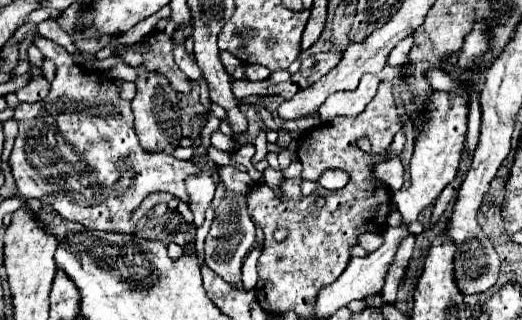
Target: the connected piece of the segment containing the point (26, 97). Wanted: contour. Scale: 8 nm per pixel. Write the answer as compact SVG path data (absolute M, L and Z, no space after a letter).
M31 68L31 72L35 74L33 80L31 80L25 88L21 88L21 90L17 92L17 98L19 98L21 102L29 102L29 104L39 102L39 100L43 100L43 98L49 94L49 82L45 80L45 76L41 76L39 68Z

